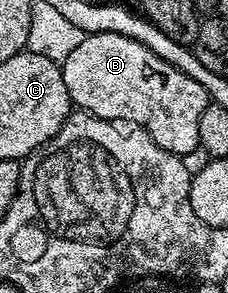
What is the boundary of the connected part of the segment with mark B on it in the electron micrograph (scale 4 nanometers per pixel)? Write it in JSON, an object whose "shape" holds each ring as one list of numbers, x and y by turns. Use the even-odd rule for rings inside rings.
{"shape":[[105,30,88,32,85,33,82,44,78,44,78,48,74,48,70,56,66,56,62,69,66,80,66,92,77,111,93,114,102,120,139,126,152,137,154,144,166,148,166,152,171,154,183,156,199,147,198,120,210,103,206,88,202,88,198,80,186,76,186,72,174,68,174,64,162,60,162,56,146,48,146,44,130,36]]}

